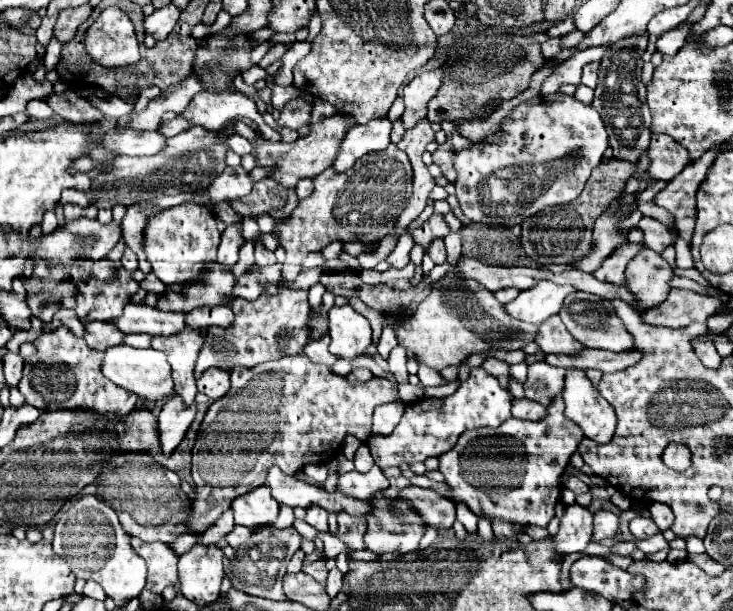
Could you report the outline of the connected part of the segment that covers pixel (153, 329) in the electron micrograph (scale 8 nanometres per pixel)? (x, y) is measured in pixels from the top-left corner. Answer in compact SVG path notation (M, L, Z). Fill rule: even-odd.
M127 304L123 314L111 320L123 334L149 334L149 336L171 336L185 326L183 312L161 312L143 304Z

